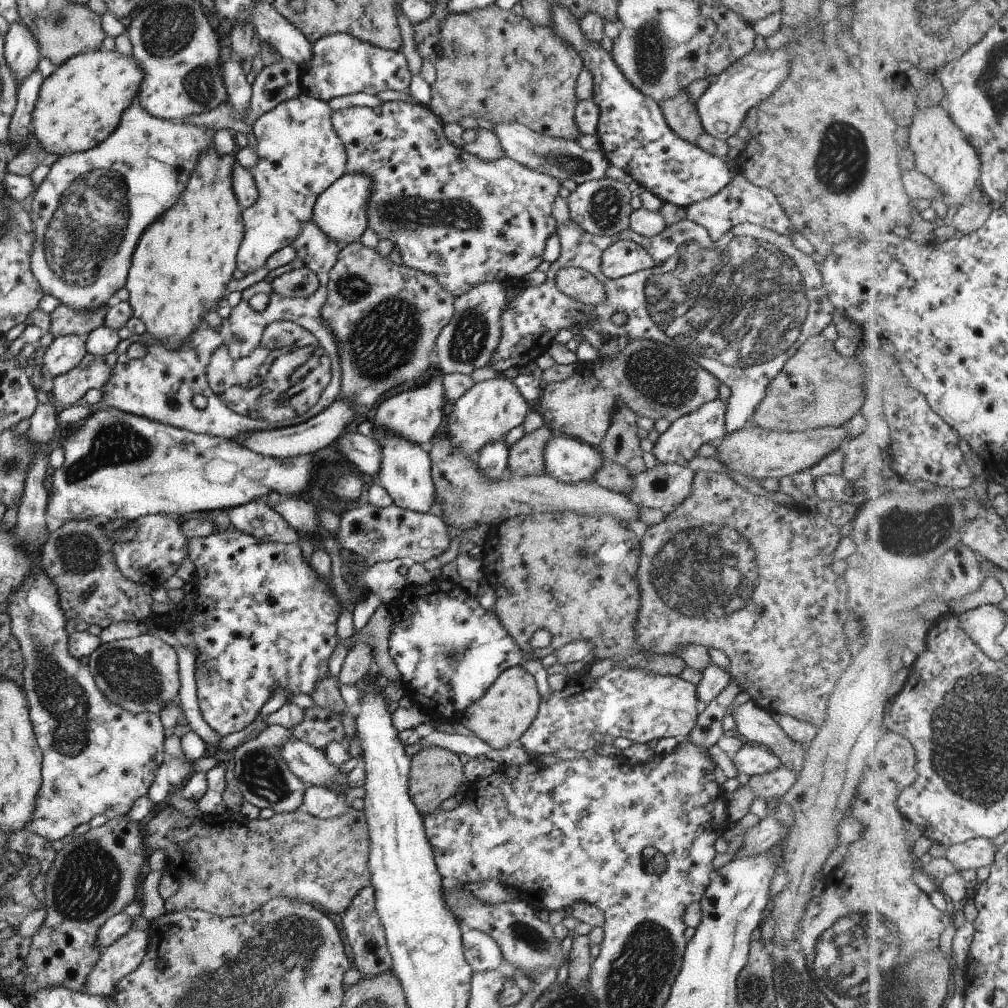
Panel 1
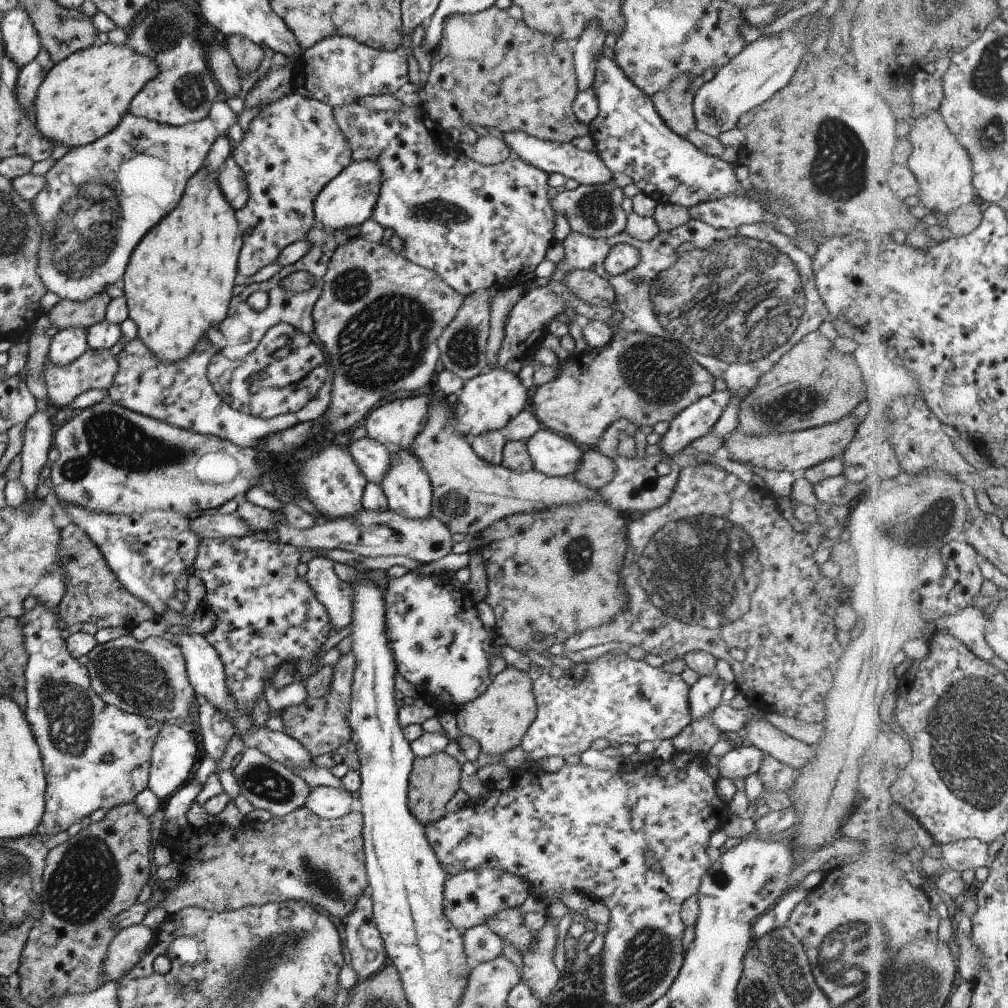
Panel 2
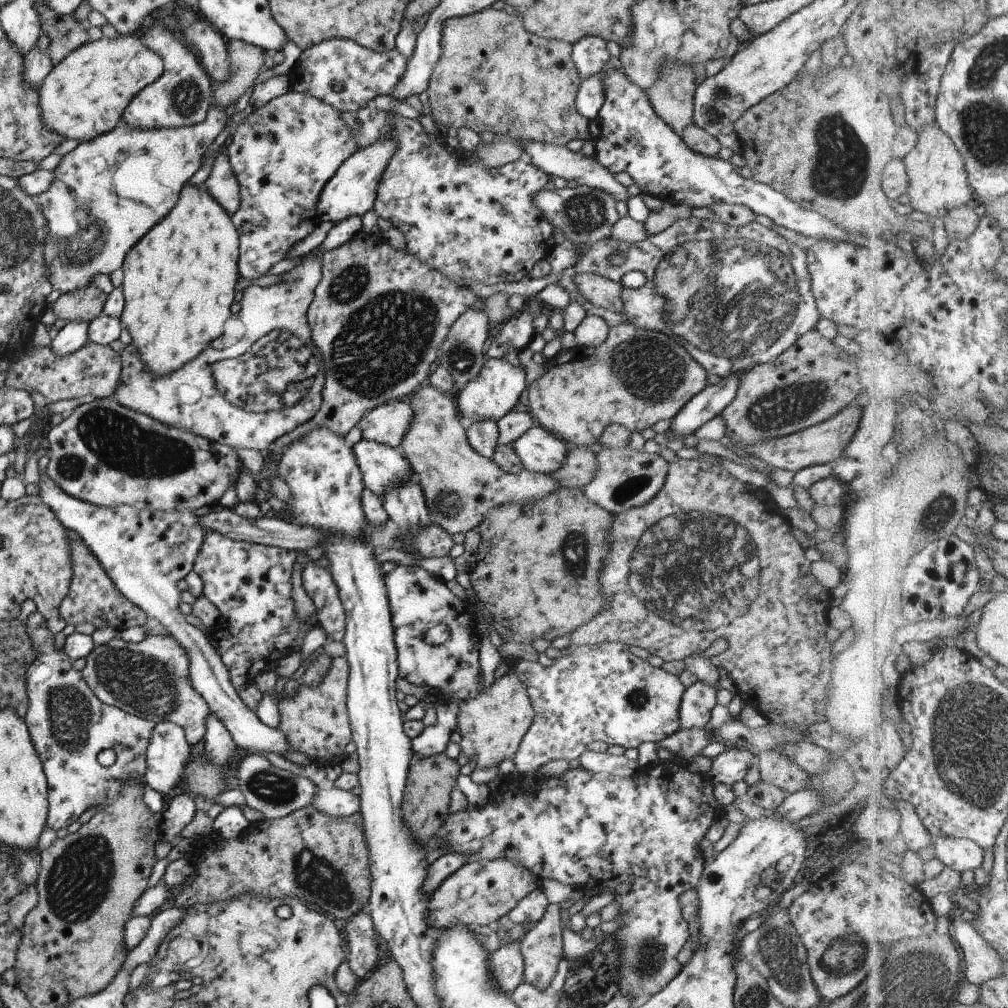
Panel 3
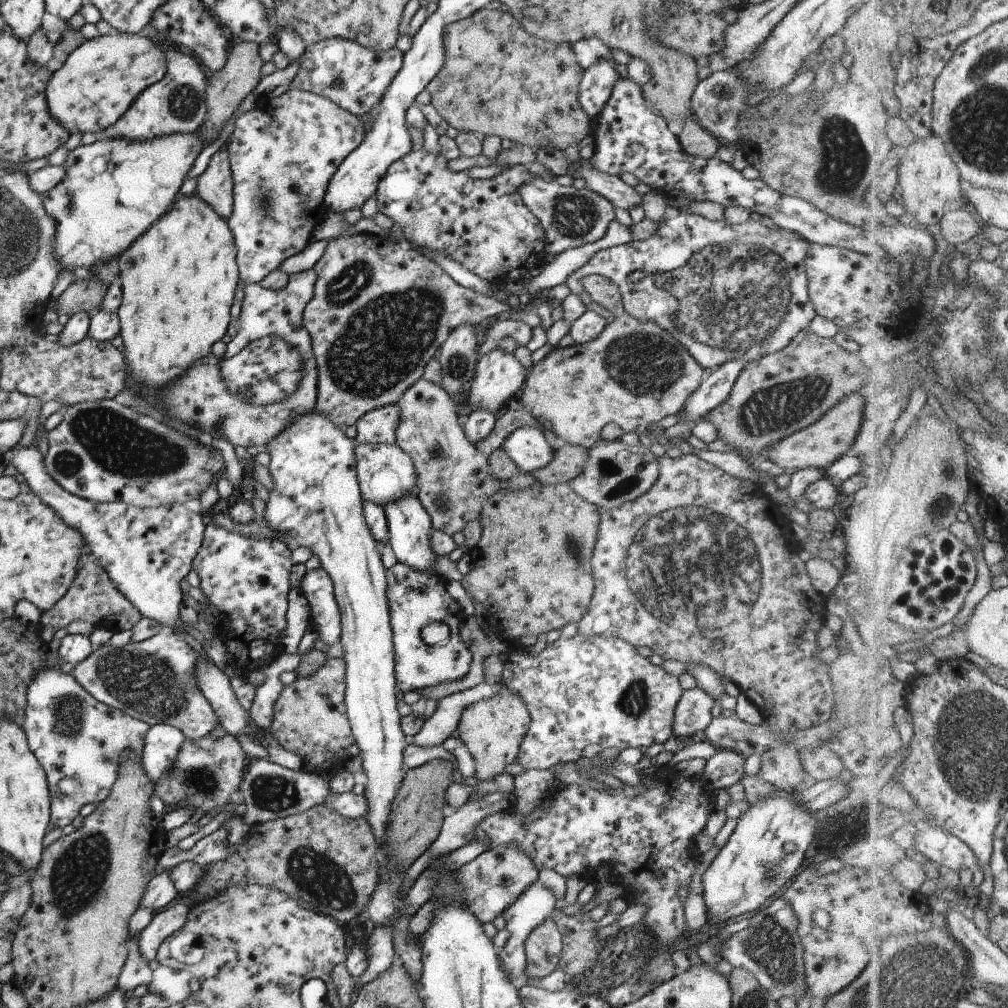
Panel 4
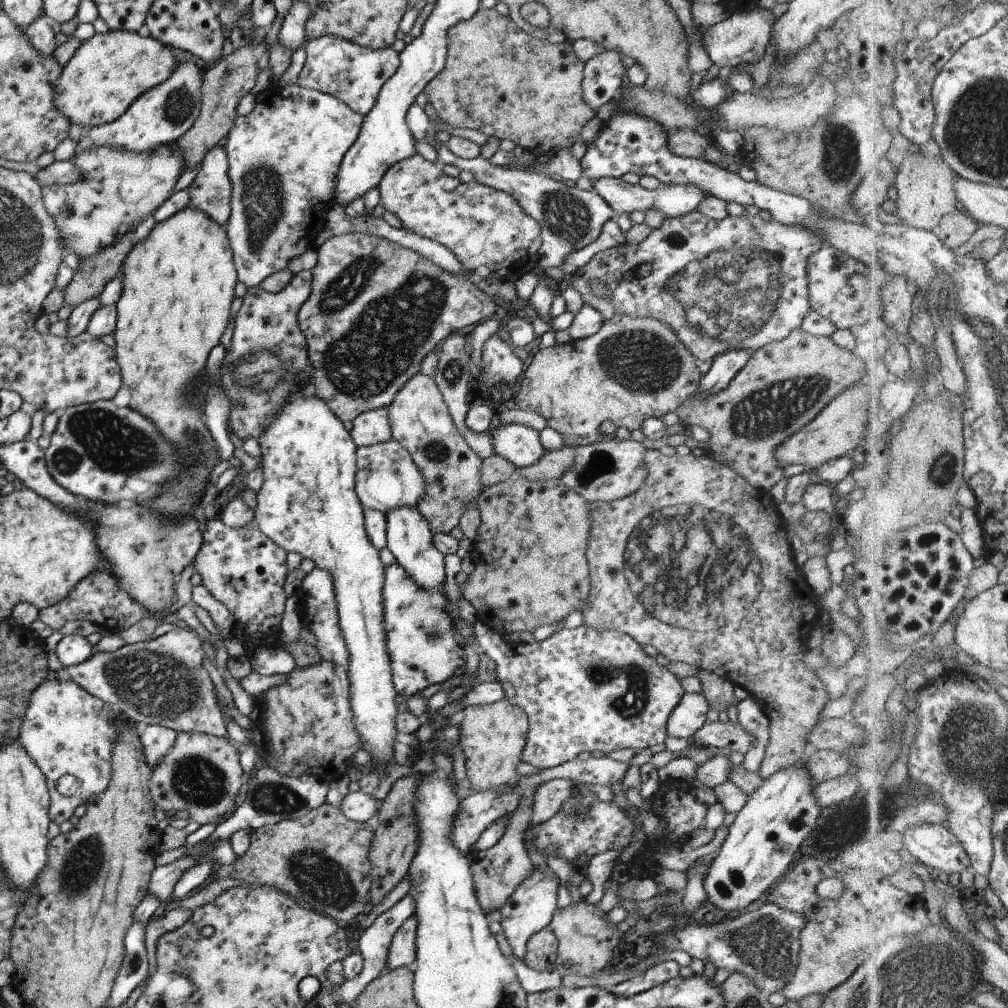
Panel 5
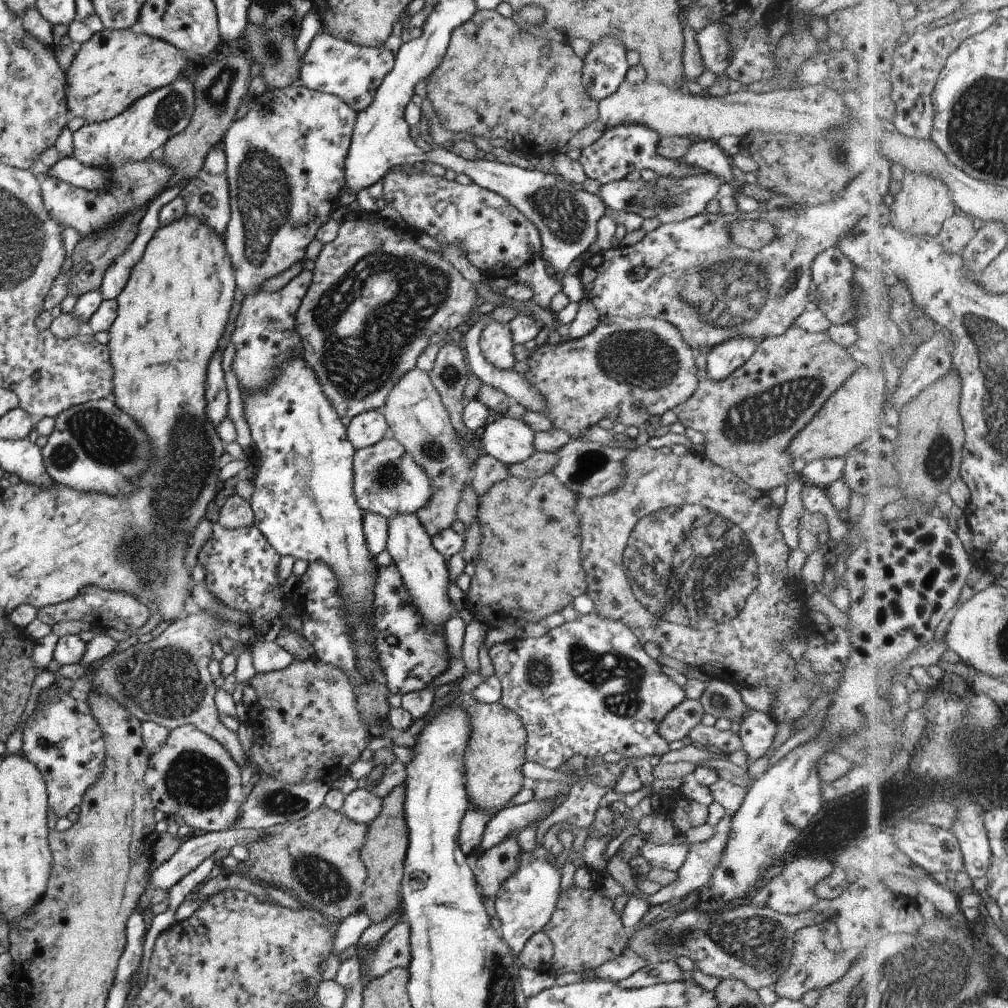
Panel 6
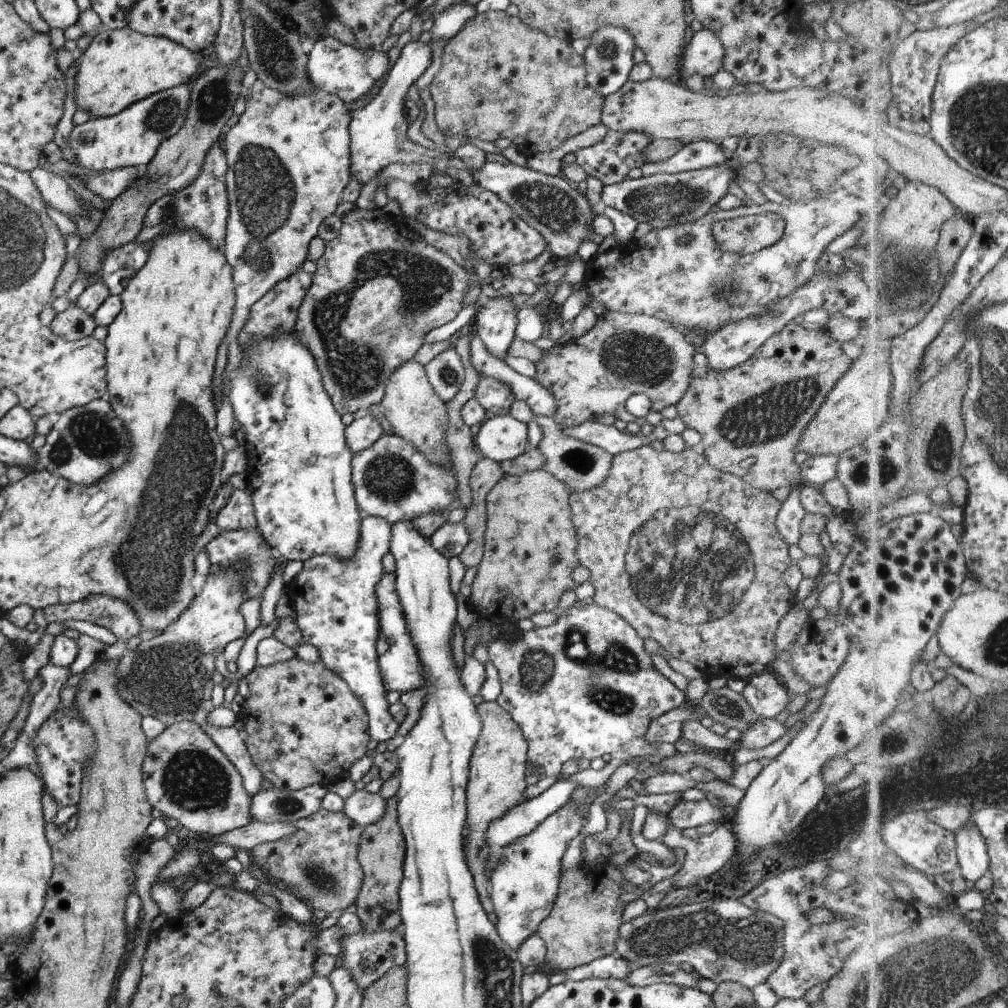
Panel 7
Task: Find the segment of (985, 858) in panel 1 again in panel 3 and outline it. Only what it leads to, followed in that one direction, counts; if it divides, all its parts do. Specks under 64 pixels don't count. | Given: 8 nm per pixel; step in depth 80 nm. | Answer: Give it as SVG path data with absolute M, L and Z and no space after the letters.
M931 835L930 844L935 857L939 857L947 867L954 868L960 873L977 870L983 864L984 848L971 839L955 837L937 838Z

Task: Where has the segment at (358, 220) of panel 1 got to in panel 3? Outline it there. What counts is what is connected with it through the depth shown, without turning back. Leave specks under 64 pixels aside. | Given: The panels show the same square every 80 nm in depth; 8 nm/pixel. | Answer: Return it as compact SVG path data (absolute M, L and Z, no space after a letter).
M386 136L382 141L374 141L372 145L356 150L347 160L344 160L319 193L315 205L318 222L336 224L348 216L361 217L367 210L371 210L379 181L385 165L390 162L393 151L394 141Z

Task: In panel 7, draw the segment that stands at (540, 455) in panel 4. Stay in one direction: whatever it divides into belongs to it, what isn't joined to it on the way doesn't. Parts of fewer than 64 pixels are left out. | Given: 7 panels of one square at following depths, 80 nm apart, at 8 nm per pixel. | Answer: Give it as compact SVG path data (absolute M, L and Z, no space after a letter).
M509 414L487 416L474 432L479 455L498 463L514 459L528 448L526 424Z

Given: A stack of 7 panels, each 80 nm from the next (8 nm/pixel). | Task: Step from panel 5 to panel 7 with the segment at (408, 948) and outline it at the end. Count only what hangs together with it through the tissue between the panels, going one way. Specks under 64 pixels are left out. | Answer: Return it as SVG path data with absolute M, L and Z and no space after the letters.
M400 927L386 931L359 931L351 934L343 940L343 948L339 953L338 963L343 965L352 976L352 979L363 990L375 982L382 974L391 967L398 967L406 961L406 952Z

